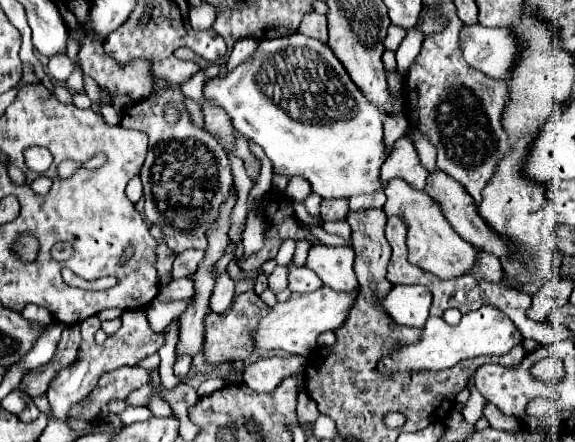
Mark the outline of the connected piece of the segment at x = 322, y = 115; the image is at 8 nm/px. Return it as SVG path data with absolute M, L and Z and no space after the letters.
M300 33L264 39L256 53L228 77L216 77L204 83L204 95L224 107L238 135L252 139L264 149L272 161L274 173L286 177L302 175L322 199L352 199L356 195L372 195L386 189L380 177L380 167L386 157L382 131L384 115L364 99L364 93L348 79L342 63L332 55L326 43Z

